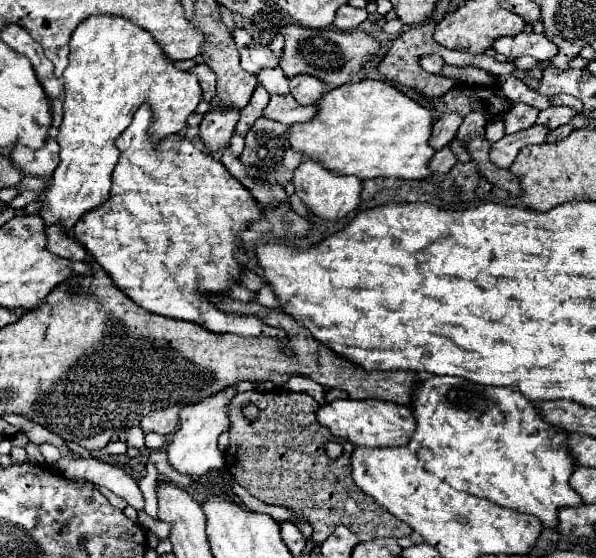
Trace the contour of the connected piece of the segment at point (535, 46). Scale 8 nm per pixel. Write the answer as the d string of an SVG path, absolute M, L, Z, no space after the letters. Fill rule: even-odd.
M537 33L499 37L493 43L493 51L507 61L515 61L523 55L531 55L537 61L549 61L551 57L557 55L557 47L545 35L537 35Z

